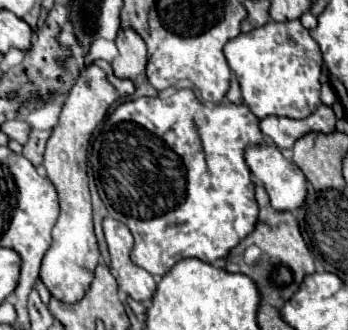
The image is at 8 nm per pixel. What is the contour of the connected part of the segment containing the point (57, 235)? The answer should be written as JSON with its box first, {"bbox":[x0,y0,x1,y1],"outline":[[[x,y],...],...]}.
{"bbox":[40,63,118,303],"outline":[[[90,63],[82,69],[76,85],[70,89],[60,113],[60,121],[52,129],[52,135],[46,143],[42,165],[46,167],[48,179],[56,185],[60,197],[60,217],[52,229],[52,243],[42,259],[40,277],[50,293],[64,303],[76,303],[86,295],[86,289],[94,279],[94,269],[100,261],[88,191],[86,155],[94,127],[104,119],[116,99],[118,91],[108,83],[106,73],[96,63]]]}

